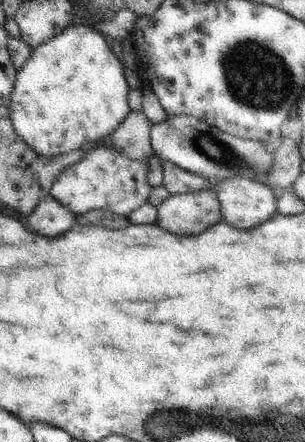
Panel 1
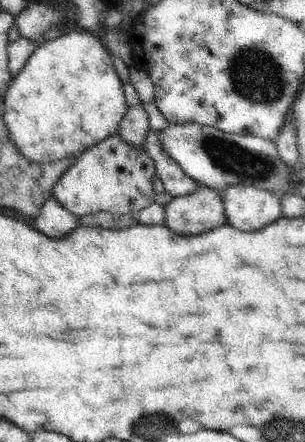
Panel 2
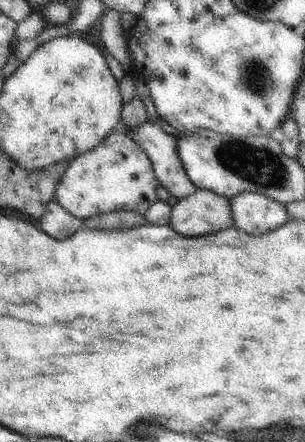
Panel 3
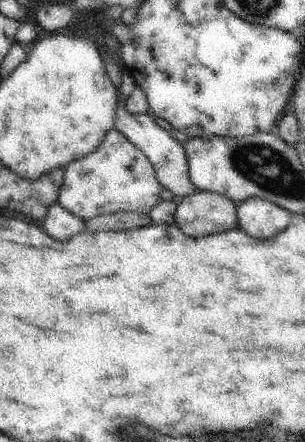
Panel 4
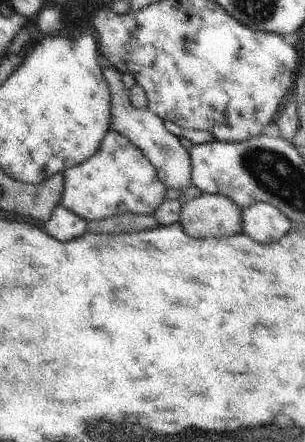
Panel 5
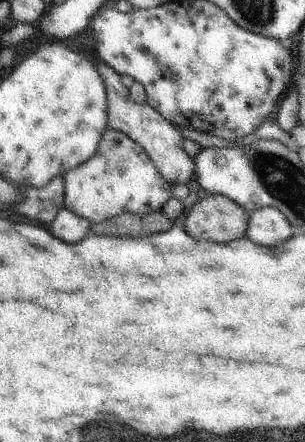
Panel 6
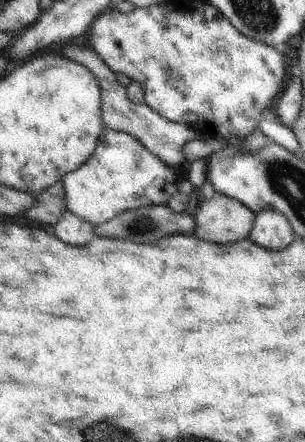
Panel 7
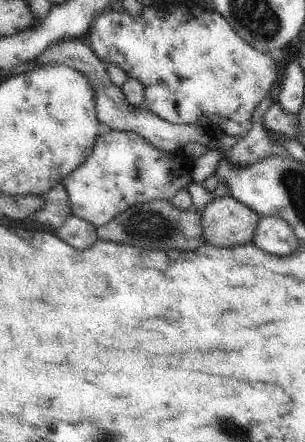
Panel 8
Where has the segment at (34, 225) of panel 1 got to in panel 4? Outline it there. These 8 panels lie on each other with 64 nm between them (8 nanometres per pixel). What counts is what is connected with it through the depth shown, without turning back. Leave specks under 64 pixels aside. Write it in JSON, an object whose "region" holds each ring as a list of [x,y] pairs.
{"region":[[[57,202],[51,204],[47,208],[47,214],[41,222],[41,230],[49,236],[49,238],[55,238],[55,240],[61,240],[65,242],[67,238],[75,236],[81,228],[83,228],[85,220],[73,216],[71,212],[67,212],[65,208],[61,208]]]}

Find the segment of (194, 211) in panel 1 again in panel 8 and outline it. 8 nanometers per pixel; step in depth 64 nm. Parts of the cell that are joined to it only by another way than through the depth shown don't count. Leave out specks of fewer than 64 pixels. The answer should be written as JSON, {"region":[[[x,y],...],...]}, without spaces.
{"region":[[[221,196],[209,202],[201,212],[203,240],[213,246],[237,246],[251,242],[259,214],[249,210],[233,196]]]}

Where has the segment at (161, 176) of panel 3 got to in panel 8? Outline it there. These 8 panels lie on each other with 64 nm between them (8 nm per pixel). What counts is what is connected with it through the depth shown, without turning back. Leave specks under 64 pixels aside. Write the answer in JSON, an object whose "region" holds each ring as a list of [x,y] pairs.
{"region":[[[63,40],[63,42],[55,42],[53,46],[49,46],[39,58],[37,58],[39,64],[55,64],[55,66],[71,66],[75,70],[81,70],[87,80],[91,82],[93,90],[95,90],[95,112],[97,112],[97,120],[99,124],[105,124],[109,126],[111,130],[117,130],[117,132],[131,132],[131,134],[137,134],[141,136],[145,142],[149,142],[153,148],[157,148],[159,152],[165,152],[165,154],[175,154],[177,150],[181,150],[185,144],[189,142],[195,142],[195,140],[207,140],[207,132],[201,130],[199,126],[191,126],[191,124],[171,124],[163,118],[159,118],[155,112],[149,112],[145,108],[145,104],[141,104],[139,108],[131,108],[125,100],[125,94],[121,88],[117,88],[107,72],[105,72],[105,64],[97,58],[97,54],[87,46],[85,40]]]}

